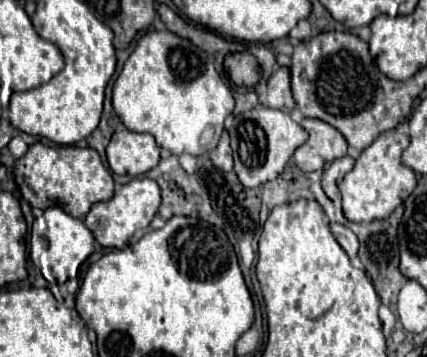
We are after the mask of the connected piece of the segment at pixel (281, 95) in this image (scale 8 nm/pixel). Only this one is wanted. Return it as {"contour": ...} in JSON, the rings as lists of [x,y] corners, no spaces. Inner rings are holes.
{"contour":[[[278,68],[270,80],[268,80],[268,90],[266,94],[260,96],[262,106],[272,106],[274,110],[284,110],[292,112],[294,110],[294,98],[290,90],[290,70],[288,68]]]}

